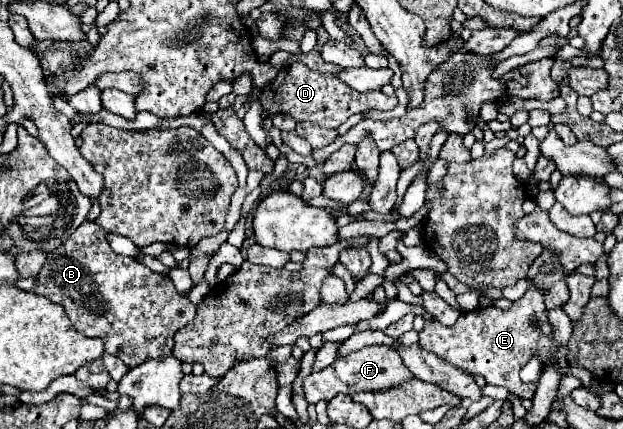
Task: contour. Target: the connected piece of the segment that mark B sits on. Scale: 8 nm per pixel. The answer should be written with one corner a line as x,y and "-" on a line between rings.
84,220
64,244
48,252
48,258
38,276
34,280
20,278
18,288
30,290
56,304
62,304
78,332
82,332
84,336
102,338
106,352
118,356
130,368
136,368
148,358
170,356
174,348
174,334
186,324
190,324
196,316
196,306
176,292
174,284
170,284
170,278
152,272
148,266
134,258
116,254
110,248
102,228
98,228
96,220

